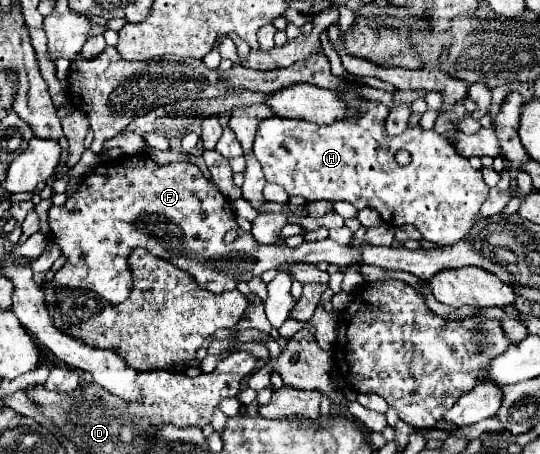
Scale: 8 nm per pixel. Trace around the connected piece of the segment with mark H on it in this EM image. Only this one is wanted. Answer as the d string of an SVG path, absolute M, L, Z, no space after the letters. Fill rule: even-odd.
M351 88L339 94L345 94L345 100L353 106L365 106L367 112L361 118L329 126L289 118L261 120L253 154L263 168L265 180L283 186L289 196L303 196L307 202L343 200L359 210L377 210L389 226L411 224L433 244L451 246L465 238L489 194L481 170L471 168L469 160L457 154L455 146L433 130L423 132L419 126L409 126L403 136L389 136L385 132L385 104L361 98ZM399 150L411 154L407 166L395 162Z

